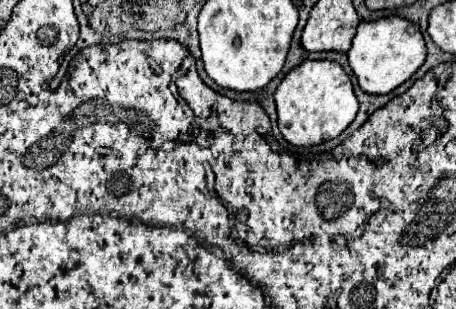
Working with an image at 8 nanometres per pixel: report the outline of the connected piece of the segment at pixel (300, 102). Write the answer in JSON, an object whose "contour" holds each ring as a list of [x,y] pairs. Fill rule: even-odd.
{"contour":[[[304,60],[292,68],[274,92],[278,108],[278,128],[286,142],[294,146],[316,146],[338,138],[356,118],[358,100],[348,74],[332,60]]]}

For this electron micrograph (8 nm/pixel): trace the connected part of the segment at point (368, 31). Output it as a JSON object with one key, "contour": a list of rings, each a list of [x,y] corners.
{"contour":[[[388,16],[372,22],[360,22],[352,48],[348,50],[350,68],[366,94],[388,94],[406,82],[424,62],[426,46],[420,28],[400,16]]]}

